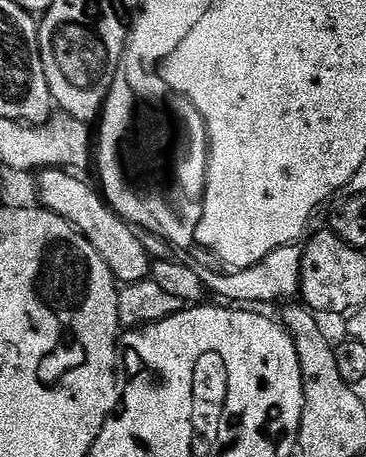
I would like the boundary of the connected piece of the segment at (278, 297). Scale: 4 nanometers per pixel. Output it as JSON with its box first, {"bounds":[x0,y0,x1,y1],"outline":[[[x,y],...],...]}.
{"bounds":[189,243,302,305],"outline":[[[286,243],[283,247],[273,249],[269,257],[265,257],[257,265],[246,267],[240,271],[231,269],[214,271],[207,263],[195,259],[189,263],[190,270],[199,278],[208,292],[220,295],[220,300],[230,301],[235,305],[259,305],[255,303],[279,303],[282,299],[291,299],[300,294],[302,281],[302,246],[295,243]]]}

